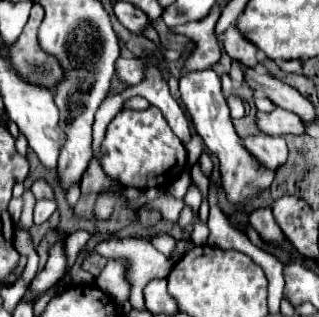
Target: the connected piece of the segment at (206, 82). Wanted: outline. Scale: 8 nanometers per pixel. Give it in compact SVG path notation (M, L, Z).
M202 69L202 71L190 71L190 73L182 75L180 77L180 97L184 101L186 111L192 117L194 129L204 139L210 153L214 153L220 161L222 185L228 193L230 203L234 207L244 207L250 195L258 193L260 189L270 187L270 183L274 179L274 171L260 167L260 163L250 157L250 153L244 149L242 141L238 139L234 125L232 125L228 103L222 95L222 89L220 89L220 77L216 75L216 71L214 69Z

